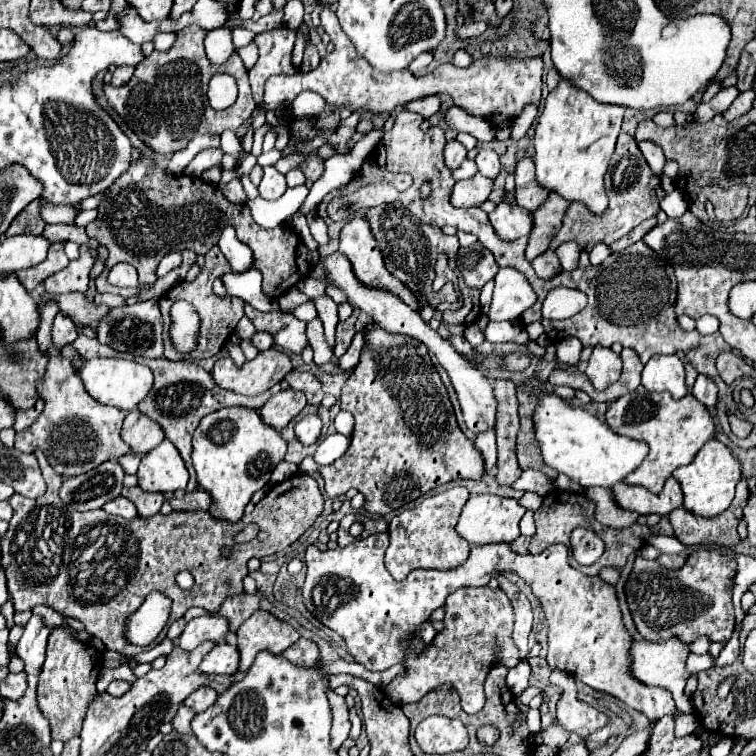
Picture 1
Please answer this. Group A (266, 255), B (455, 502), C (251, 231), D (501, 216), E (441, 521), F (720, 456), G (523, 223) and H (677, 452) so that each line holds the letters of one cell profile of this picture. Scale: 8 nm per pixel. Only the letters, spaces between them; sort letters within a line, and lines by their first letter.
A C
B E
D G
F
H

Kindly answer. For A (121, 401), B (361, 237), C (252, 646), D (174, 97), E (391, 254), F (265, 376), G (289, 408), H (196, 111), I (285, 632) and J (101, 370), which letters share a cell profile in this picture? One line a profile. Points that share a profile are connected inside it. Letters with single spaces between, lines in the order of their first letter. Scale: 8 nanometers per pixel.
A J
B
C I
D H
E
F
G

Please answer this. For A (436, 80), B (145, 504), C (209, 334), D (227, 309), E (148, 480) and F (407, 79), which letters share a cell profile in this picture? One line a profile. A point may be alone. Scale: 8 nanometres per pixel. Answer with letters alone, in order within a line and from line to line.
A F
B
C D
E

